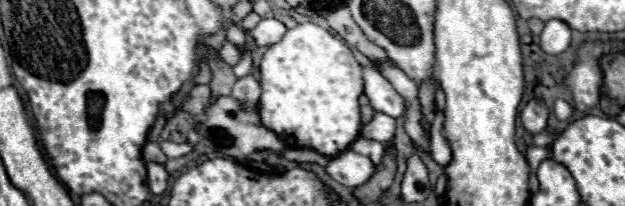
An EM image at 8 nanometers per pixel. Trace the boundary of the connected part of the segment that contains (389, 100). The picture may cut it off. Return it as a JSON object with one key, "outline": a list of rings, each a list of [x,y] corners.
{"outline":[[[362,66],[362,74],[364,74],[364,94],[368,96],[372,108],[392,118],[404,116],[402,96],[394,92],[392,84],[372,66]]]}

